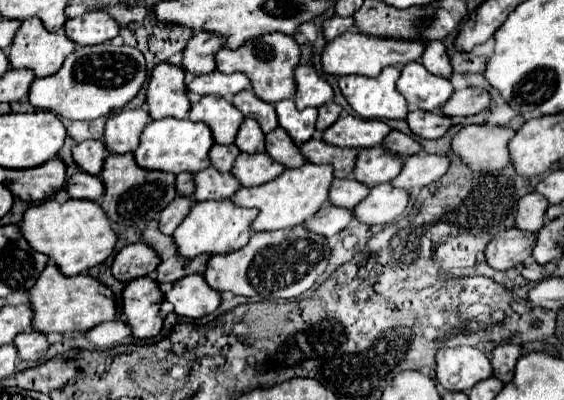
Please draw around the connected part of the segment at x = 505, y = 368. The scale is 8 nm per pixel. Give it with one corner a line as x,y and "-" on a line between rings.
501,344
491,354
493,376
501,378
501,382
509,382
513,378
513,366
521,356
521,346
515,344

